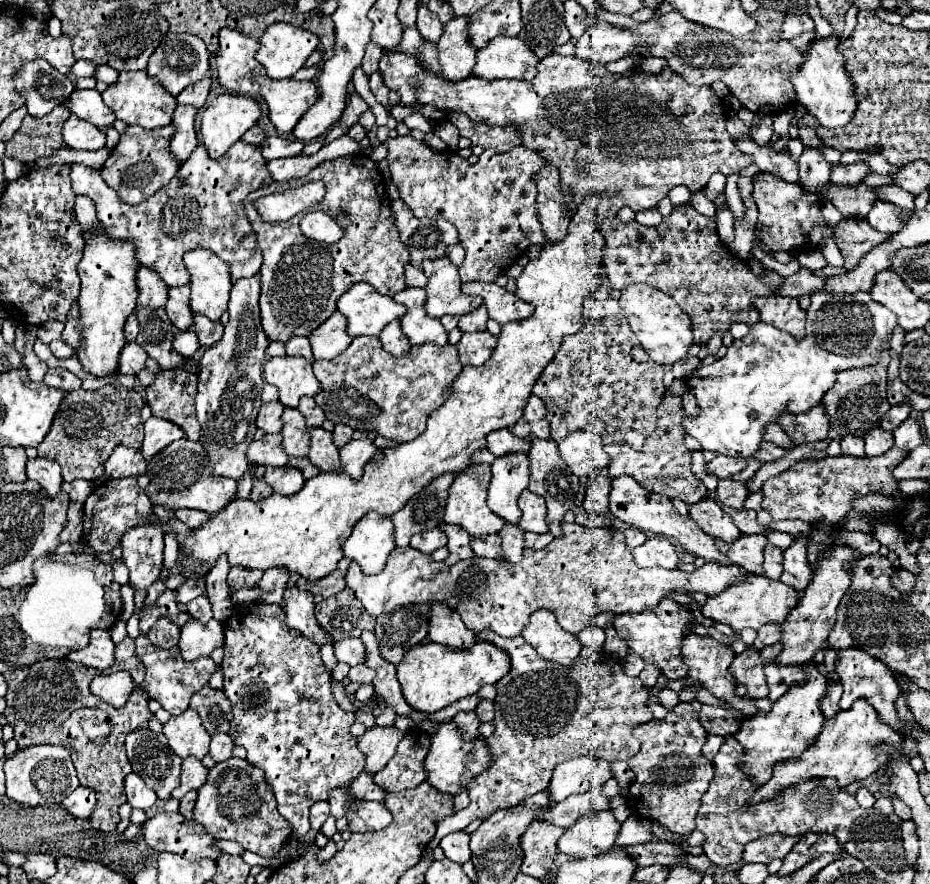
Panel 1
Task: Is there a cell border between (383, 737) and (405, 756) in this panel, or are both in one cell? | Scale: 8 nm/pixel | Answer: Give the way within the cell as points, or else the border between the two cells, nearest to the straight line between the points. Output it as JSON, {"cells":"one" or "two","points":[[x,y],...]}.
{"cells":"two","points":[[373,775],[377,775],[387,766],[389,760],[395,755],[397,746],[403,739],[404,734]]}

